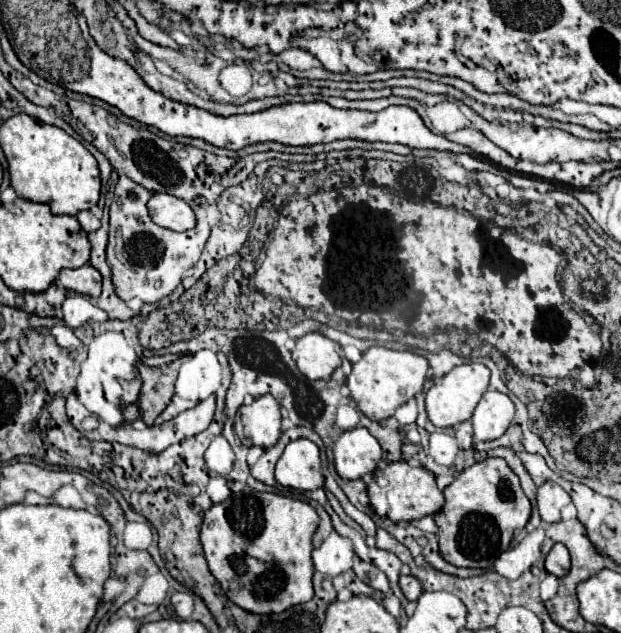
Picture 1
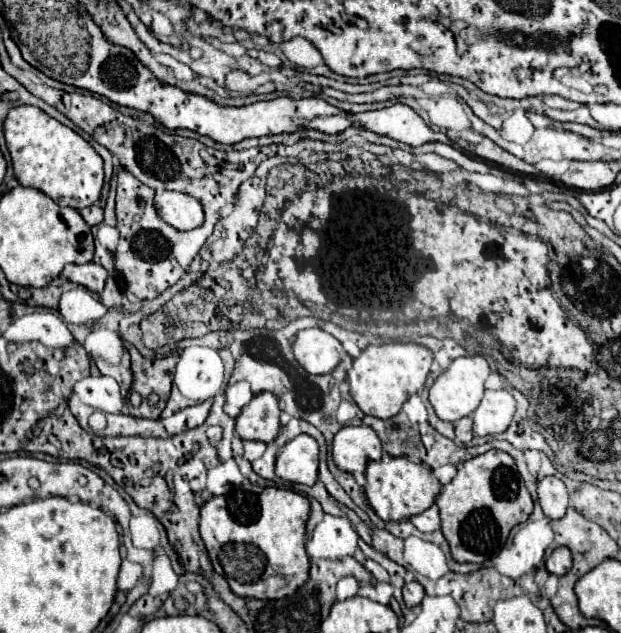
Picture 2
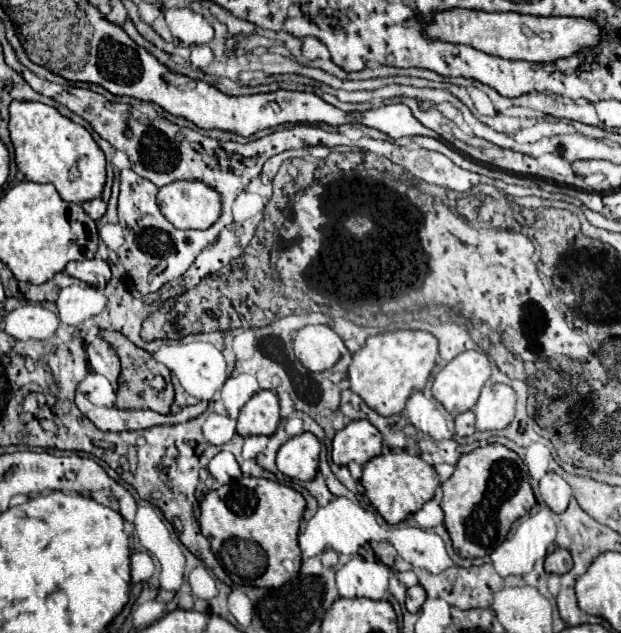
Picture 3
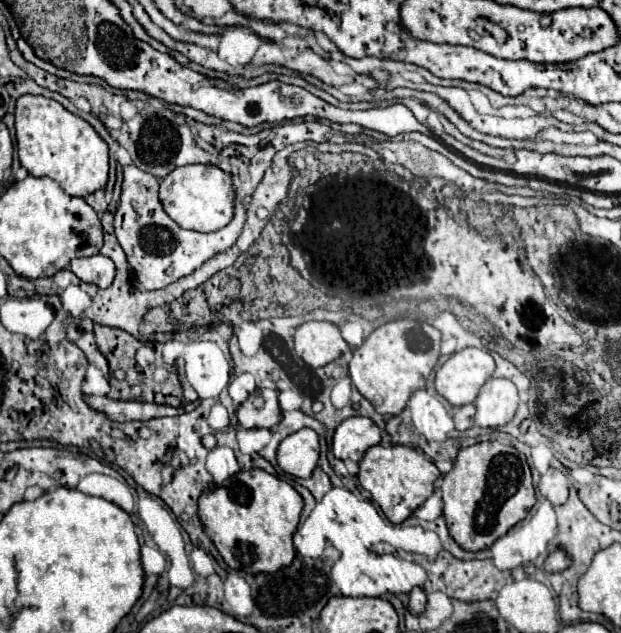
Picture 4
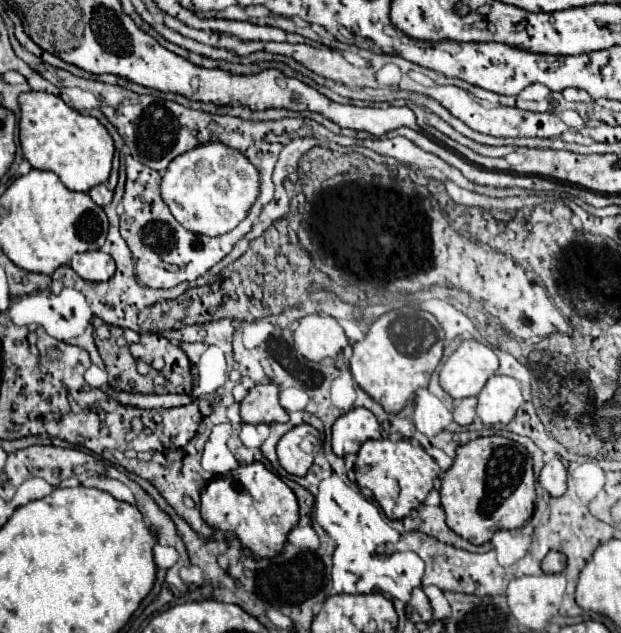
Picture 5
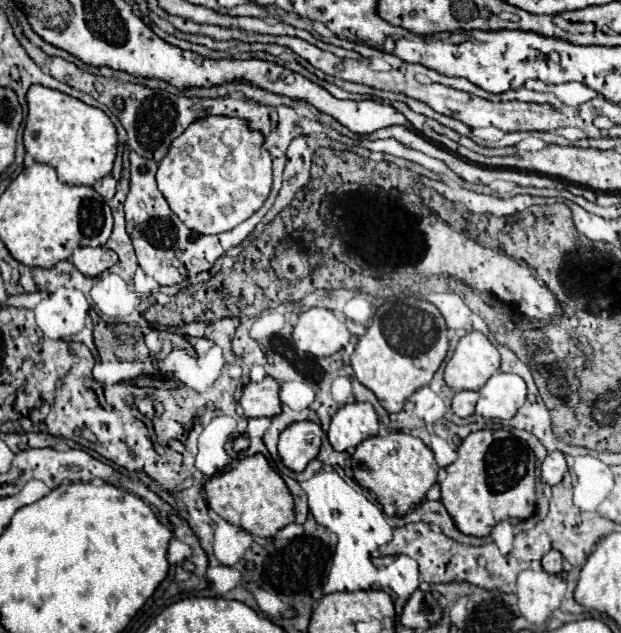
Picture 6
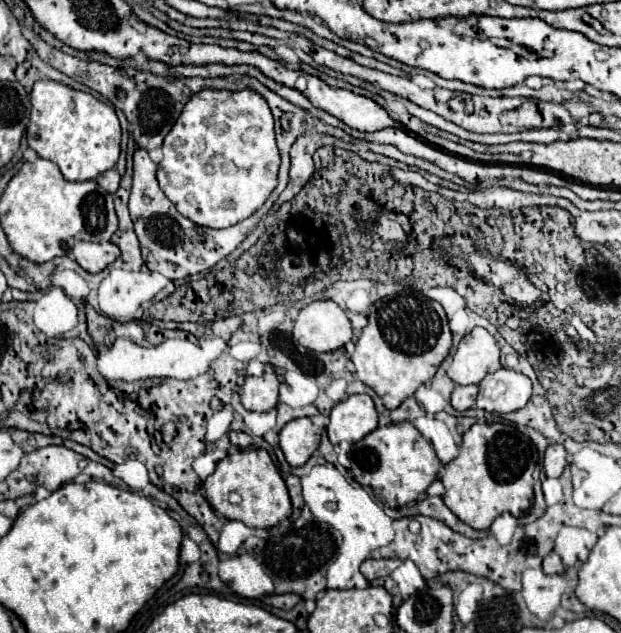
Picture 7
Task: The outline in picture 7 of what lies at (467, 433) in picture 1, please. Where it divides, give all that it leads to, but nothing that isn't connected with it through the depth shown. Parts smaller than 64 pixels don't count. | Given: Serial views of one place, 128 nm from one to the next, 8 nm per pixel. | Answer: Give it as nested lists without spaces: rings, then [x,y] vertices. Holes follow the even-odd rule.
[[[456,386],[452,392],[452,406],[458,412],[464,412],[468,408],[472,408],[476,404],[476,394],[478,394],[478,386]]]

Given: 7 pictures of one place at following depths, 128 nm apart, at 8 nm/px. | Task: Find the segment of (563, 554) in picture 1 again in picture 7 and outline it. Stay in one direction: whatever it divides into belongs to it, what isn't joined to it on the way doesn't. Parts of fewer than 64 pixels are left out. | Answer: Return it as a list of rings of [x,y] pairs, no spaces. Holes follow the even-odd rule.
[[[550,552],[546,558],[544,558],[544,572],[546,574],[562,574],[564,572],[564,564],[560,560],[560,556],[556,552]]]

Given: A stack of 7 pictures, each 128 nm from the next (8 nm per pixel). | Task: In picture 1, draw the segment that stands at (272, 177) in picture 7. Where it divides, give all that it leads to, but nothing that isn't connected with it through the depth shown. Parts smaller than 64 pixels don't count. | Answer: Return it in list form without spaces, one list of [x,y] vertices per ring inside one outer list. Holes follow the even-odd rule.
[[[154,194],[148,202],[148,210],[152,220],[176,232],[184,232],[196,226],[196,214],[188,202],[172,194]]]

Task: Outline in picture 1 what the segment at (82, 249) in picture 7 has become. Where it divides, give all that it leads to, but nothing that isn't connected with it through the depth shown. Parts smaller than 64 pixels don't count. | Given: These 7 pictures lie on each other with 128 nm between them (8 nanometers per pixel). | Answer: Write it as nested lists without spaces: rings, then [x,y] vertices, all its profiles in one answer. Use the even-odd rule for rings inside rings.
[[[84,264],[80,268],[64,268],[58,280],[64,284],[66,290],[74,290],[86,296],[100,296],[102,276],[90,264]]]

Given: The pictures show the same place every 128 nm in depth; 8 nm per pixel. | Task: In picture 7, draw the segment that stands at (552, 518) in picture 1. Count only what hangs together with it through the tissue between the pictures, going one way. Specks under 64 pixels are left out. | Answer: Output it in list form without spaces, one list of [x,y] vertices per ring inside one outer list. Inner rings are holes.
[[[550,444],[544,454],[544,472],[546,476],[560,476],[566,466],[566,448],[562,444]]]

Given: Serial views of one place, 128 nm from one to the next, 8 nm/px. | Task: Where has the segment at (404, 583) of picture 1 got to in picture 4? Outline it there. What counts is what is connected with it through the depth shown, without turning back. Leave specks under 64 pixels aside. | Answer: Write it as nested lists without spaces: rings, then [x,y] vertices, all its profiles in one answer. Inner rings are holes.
[[[412,588],[408,610],[410,610],[410,614],[416,614],[416,616],[426,610],[426,592],[422,588]]]

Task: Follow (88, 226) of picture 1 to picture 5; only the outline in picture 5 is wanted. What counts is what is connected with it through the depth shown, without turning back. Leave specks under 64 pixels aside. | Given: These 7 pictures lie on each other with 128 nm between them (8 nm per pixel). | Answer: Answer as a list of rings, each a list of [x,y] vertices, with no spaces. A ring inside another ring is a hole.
[[[106,184],[94,186],[88,194],[90,194],[90,198],[92,198],[96,204],[100,204],[100,206],[106,206],[106,204],[112,202],[112,190],[110,190]]]

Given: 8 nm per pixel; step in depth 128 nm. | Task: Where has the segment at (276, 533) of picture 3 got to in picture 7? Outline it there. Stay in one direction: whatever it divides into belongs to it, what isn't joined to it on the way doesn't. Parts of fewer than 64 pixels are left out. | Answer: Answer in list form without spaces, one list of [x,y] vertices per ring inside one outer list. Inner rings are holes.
[[[262,448],[250,452],[240,450],[236,454],[228,454],[226,458],[222,458],[216,464],[214,474],[210,474],[204,480],[204,490],[206,490],[206,500],[218,514],[230,520],[240,520],[248,528],[272,528],[282,518],[288,518],[292,514],[292,504],[290,504],[286,484],[278,468],[274,466],[270,454]],[[230,492],[238,492],[242,496],[242,502],[230,504],[228,500]]]

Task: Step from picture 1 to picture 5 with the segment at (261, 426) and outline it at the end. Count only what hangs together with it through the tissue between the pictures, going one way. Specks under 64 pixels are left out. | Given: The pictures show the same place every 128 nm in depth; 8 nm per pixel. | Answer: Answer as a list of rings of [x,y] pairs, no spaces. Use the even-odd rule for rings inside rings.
[[[260,382],[248,390],[244,400],[240,402],[242,422],[250,424],[274,424],[288,422],[286,410],[278,402],[278,386],[274,382]]]

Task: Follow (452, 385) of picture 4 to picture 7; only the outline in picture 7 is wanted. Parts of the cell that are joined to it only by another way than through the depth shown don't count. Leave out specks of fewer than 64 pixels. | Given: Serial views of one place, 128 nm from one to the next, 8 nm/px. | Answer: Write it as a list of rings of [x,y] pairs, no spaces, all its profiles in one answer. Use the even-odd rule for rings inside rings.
[[[474,328],[458,344],[458,348],[452,356],[452,364],[448,368],[448,376],[456,384],[478,384],[486,374],[496,372],[498,368],[500,368],[500,346],[498,346],[498,342],[494,340],[494,336],[486,328]]]

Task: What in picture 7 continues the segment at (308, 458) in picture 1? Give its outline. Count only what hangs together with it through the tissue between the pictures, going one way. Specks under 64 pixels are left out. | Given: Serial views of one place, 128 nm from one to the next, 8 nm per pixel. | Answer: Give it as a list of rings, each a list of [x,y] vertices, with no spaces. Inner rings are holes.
[[[296,418],[280,432],[280,448],[290,466],[302,466],[320,444],[324,428],[316,426],[310,418]]]

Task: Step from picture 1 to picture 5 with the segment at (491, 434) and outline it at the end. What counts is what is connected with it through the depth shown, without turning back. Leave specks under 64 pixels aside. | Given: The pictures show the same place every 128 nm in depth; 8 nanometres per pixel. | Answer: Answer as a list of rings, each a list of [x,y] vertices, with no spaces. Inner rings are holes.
[[[492,376],[478,394],[476,412],[484,424],[508,424],[520,404],[520,382],[510,376]]]

